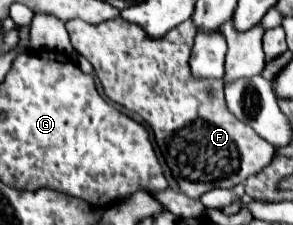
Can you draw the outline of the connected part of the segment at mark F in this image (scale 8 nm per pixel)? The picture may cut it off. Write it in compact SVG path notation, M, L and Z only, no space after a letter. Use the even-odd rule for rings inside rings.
M122 17L108 19L100 25L90 25L82 19L72 19L66 21L66 29L70 33L72 47L92 63L106 97L122 105L124 109L138 113L152 127L156 145L166 165L170 167L180 193L188 195L190 199L200 199L206 191L212 189L232 189L238 183L244 183L248 177L256 175L256 171L264 169L264 165L272 161L274 147L268 145L268 141L258 137L248 125L238 121L226 109L222 93L224 81L192 77L188 65L196 35L196 25L192 25L192 19L168 31L164 37L160 37L160 41L152 41L152 37L148 37L148 33L140 29L140 25L128 23Z

